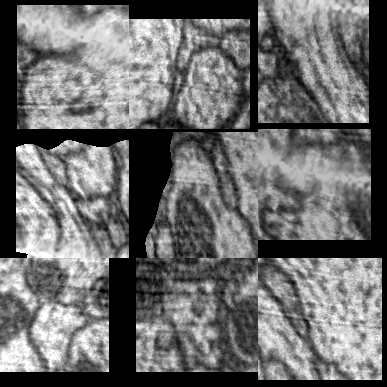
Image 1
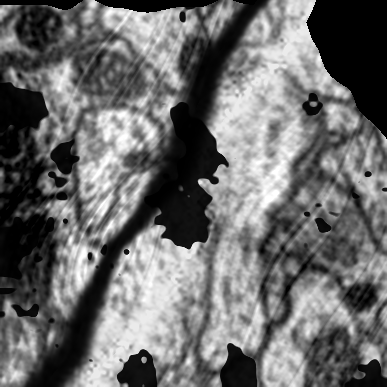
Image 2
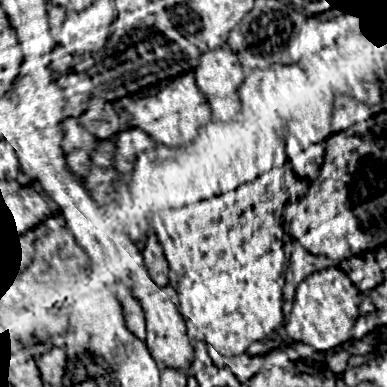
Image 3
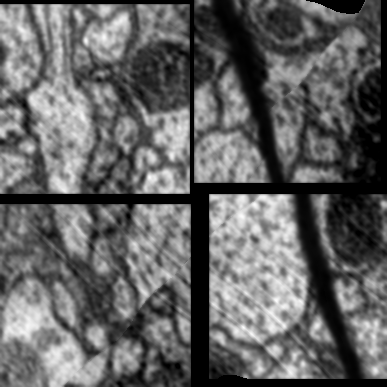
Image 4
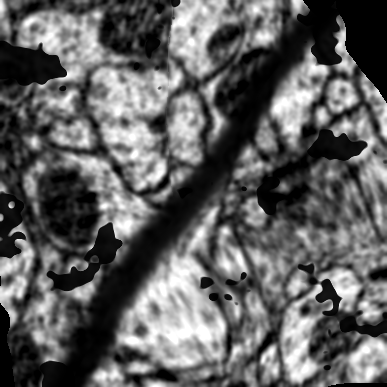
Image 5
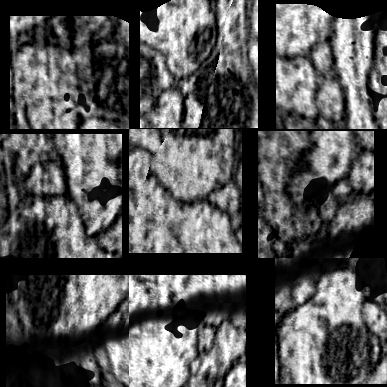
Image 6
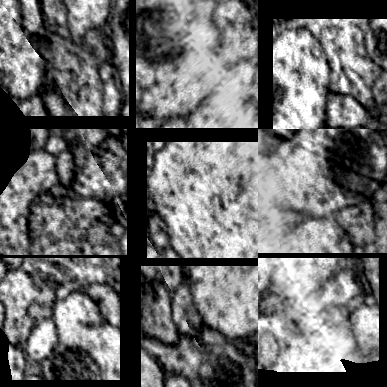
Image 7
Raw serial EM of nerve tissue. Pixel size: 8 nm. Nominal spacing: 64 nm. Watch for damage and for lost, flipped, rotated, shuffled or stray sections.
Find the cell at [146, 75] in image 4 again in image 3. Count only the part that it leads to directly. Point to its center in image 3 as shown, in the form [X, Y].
[150, 63]

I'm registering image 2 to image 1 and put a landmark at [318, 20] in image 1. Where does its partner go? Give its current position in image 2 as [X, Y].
[247, 129]

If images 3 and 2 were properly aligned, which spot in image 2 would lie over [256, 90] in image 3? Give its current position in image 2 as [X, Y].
[138, 131]

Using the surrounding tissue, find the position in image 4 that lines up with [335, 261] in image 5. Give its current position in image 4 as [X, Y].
[37, 275]

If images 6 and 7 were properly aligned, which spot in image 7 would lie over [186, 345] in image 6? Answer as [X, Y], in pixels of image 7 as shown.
[201, 292]

